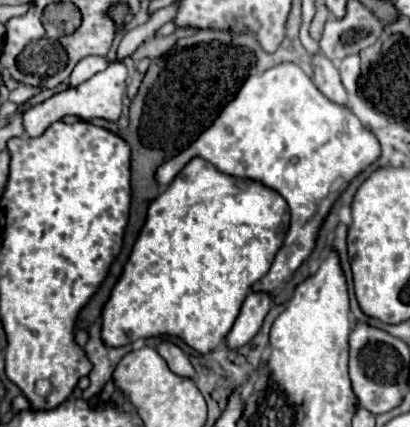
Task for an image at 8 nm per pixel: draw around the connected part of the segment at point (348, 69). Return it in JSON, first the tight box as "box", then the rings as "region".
{"box":[340,54,360,92],"region":[[[356,54],[346,56],[340,62],[340,78],[342,78],[342,84],[348,92],[356,92],[358,78],[360,78],[360,58]]]}

